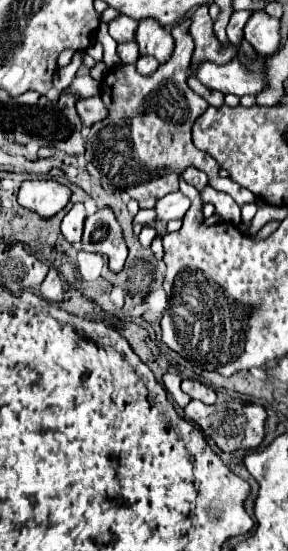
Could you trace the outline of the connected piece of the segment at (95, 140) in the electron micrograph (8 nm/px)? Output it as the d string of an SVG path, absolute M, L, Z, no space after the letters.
M190 17L170 29L170 35L176 41L174 53L150 77L138 75L134 65L118 65L102 79L100 97L108 109L108 117L90 127L86 141L86 169L104 189L128 193L140 203L140 209L152 209L158 199L178 191L178 179L186 167L204 171L210 177L210 185L228 193L238 205L256 203L254 193L242 189L232 179L220 179L218 163L192 143L190 127L196 117L204 113L208 103L186 85L194 51L194 39L190 37L188 27Z

